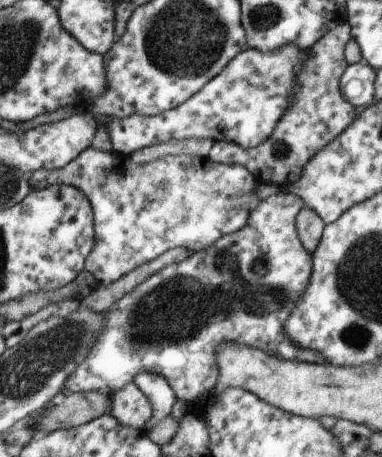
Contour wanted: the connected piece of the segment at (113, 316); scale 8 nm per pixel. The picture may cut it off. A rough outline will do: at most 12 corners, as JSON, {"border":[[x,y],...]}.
{"border":[[275,193],[239,231],[105,311],[64,395],[151,372],[213,391],[241,342],[325,364],[284,328],[312,276]]}

